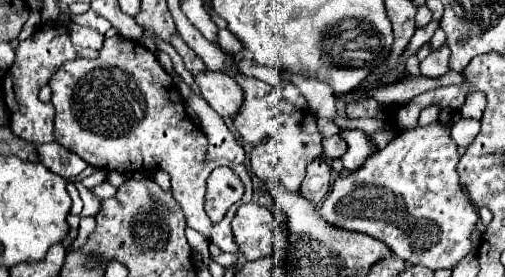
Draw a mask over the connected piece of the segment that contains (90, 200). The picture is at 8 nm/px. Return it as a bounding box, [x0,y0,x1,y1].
[79,187,102,217]

